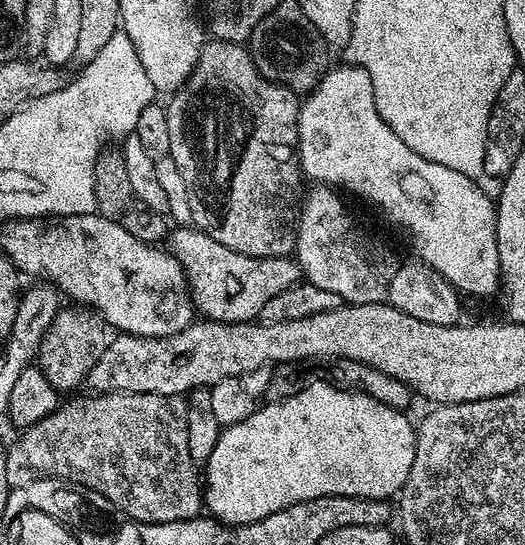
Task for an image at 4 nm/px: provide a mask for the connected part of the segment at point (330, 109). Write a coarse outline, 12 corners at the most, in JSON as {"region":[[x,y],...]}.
{"region":[[330,68],[301,101],[313,183],[382,205],[453,288],[501,287],[497,207],[415,155],[371,75]]}

